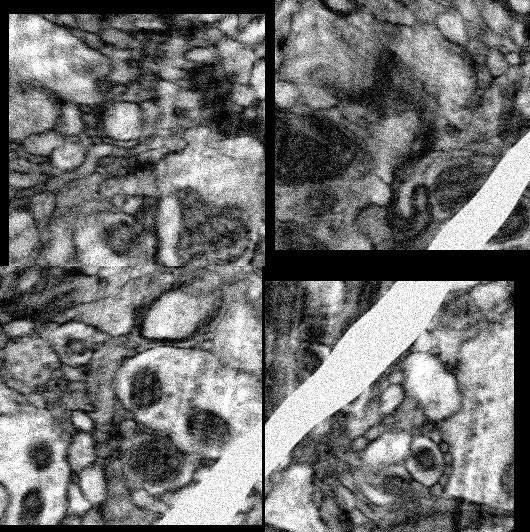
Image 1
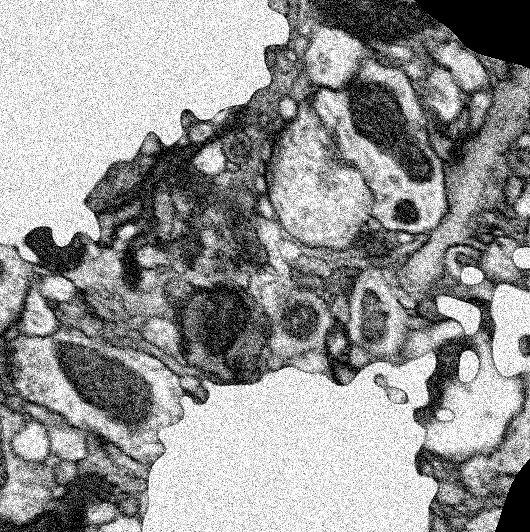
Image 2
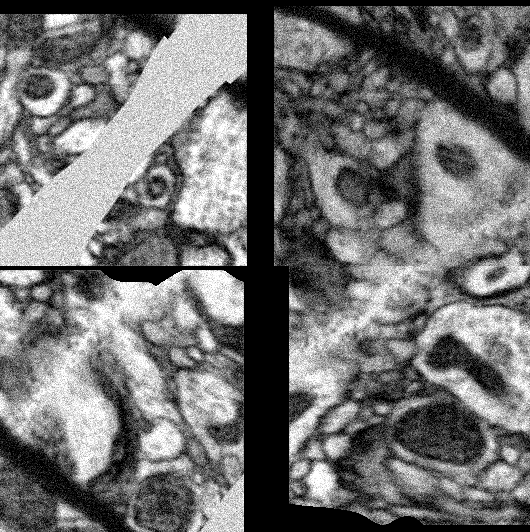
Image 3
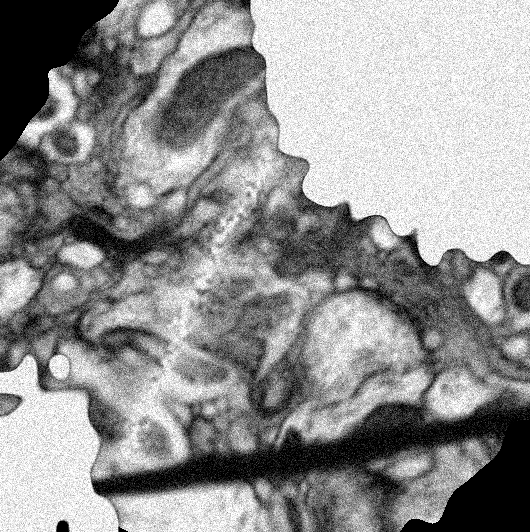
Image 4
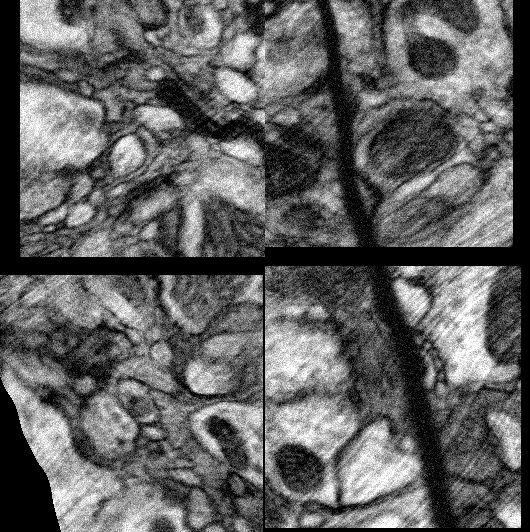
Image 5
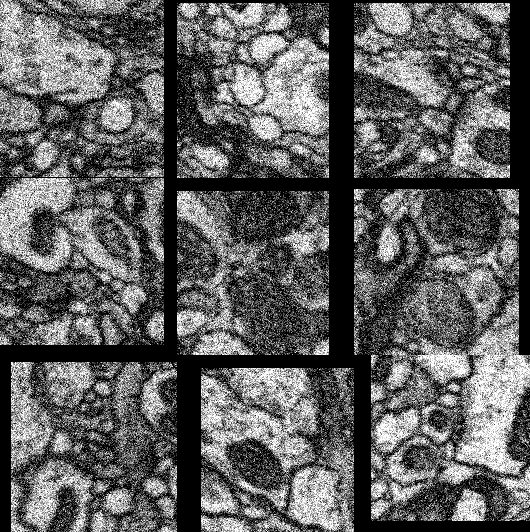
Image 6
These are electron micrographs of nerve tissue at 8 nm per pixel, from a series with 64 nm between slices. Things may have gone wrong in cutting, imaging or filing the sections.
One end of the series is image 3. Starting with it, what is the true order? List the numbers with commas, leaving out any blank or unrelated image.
3, 1, 5, 6, 4, 2

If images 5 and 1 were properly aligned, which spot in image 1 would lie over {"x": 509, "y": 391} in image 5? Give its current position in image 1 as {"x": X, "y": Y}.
{"x": 496, "y": 523}

